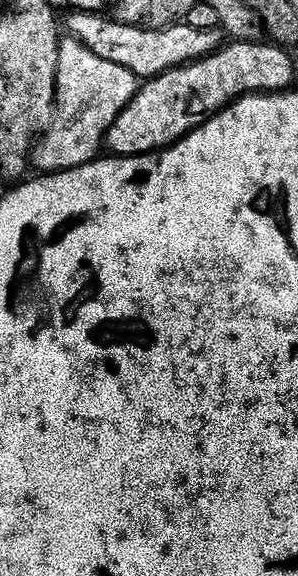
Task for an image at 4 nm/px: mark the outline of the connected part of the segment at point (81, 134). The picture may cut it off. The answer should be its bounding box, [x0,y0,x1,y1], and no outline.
[32,36,140,174]

